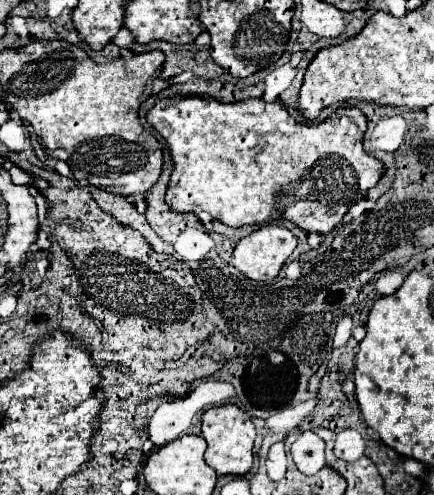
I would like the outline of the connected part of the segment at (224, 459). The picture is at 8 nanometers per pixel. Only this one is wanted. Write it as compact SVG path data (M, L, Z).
M226 403L226 405L218 405L218 407L208 409L202 417L202 437L208 443L204 459L220 475L242 477L252 469L252 459L254 459L252 447L254 447L256 431L254 431L252 419L242 409L238 409L236 405Z

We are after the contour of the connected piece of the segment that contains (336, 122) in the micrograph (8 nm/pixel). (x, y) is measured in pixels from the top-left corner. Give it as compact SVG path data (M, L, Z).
M166 97L166 99L160 99L148 111L146 119L162 135L162 139L166 141L170 155L172 155L172 175L170 175L170 183L168 183L168 191L166 191L166 203L168 203L170 211L196 213L196 215L200 211L208 211L214 219L218 219L230 227L244 227L244 225L258 225L258 223L272 223L278 219L286 219L286 221L292 221L294 225L298 225L300 229L304 229L306 233L312 233L312 231L314 233L330 233L340 223L344 213L356 201L364 199L366 189L374 187L384 173L384 165L378 159L364 153L362 137L366 131L366 117L358 107L340 107L322 123L300 123L292 115L288 115L288 111L280 103L266 103L264 99L244 99L244 101L236 101L236 103L220 103L218 99L208 99L208 97L178 97L178 99Z

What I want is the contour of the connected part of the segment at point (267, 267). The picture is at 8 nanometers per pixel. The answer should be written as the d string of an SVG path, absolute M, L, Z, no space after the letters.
M262 225L240 239L232 251L232 265L254 281L272 281L296 249L296 237L282 225Z

